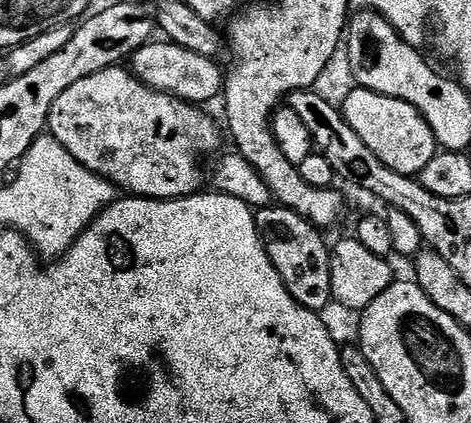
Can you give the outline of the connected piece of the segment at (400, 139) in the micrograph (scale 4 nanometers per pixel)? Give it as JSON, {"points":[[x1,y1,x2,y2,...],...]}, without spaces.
{"points":[[354,86,340,107,348,126,360,134,360,142,364,142,364,146,368,146,368,150,372,150,372,154,376,154,376,158,396,174,417,177,440,150,438,140,432,134,432,126,428,126,420,110,400,98]]}

